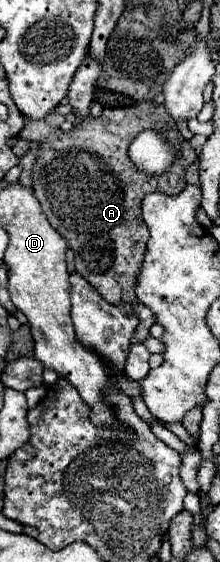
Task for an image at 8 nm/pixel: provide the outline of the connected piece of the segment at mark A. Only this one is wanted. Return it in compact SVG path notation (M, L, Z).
M142 100L134 106L104 108L102 116L86 116L70 132L50 126L48 122L30 122L26 118L24 130L18 138L36 142L40 152L32 166L32 188L50 224L68 240L74 250L76 272L86 278L106 302L132 302L139 319L134 342L150 338L150 326L156 322L150 312L136 298L136 276L140 272L146 242L150 238L140 214L140 204L150 192L180 194L186 188L184 170L196 162L196 150L182 138L178 130L172 130L168 142L178 146L178 156L172 162L172 170L162 174L144 174L128 158L128 146L132 140L148 130L164 126L168 112L154 100Z

